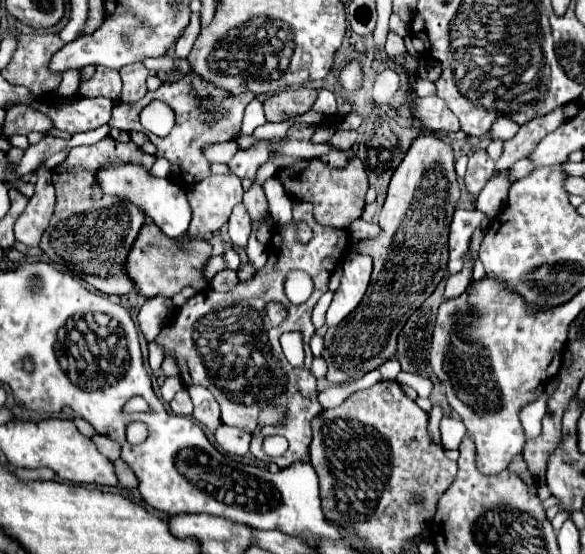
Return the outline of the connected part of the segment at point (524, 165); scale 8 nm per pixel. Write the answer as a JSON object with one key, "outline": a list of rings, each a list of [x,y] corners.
{"outline":[[[519,160],[519,162],[515,162],[511,168],[509,168],[509,182],[517,182],[519,178],[523,178],[523,176],[527,176],[531,170],[533,170],[535,166],[529,162],[529,160]]]}

